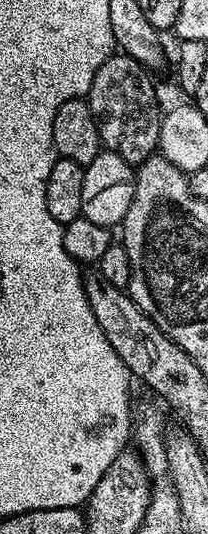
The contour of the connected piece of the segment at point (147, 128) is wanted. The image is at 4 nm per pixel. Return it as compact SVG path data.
M113 53L97 69L93 85L86 95L93 117L97 121L99 142L127 163L138 165L156 154L159 145L161 110L155 87L151 84L148 68L128 55Z

